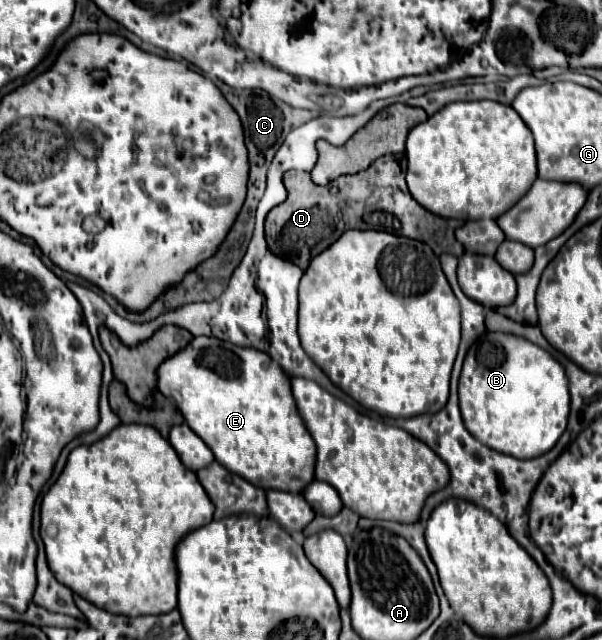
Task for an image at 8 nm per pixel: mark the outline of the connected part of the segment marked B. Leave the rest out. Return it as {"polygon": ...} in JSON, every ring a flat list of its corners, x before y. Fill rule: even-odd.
{"polygon":[[484,332,464,360,460,412,466,430,484,446,516,458,536,458,558,442,568,424,570,392,564,368,552,354,526,338]]}

